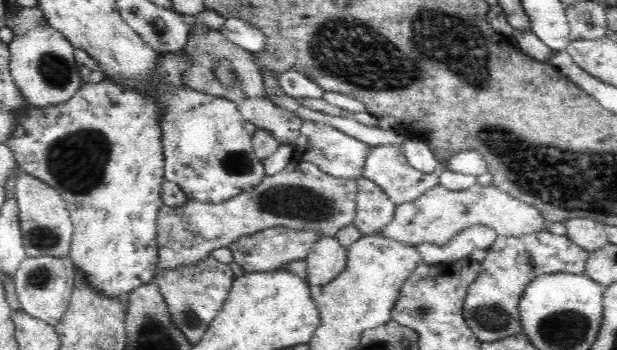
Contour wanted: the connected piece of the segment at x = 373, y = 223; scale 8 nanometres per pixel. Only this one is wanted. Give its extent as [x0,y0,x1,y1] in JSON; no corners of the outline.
[353,178,397,235]

